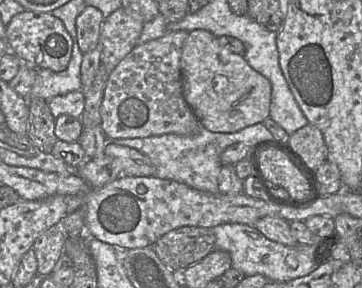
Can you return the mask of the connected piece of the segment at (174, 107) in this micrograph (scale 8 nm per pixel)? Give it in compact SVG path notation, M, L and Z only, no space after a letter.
M167 31L157 39L137 44L109 73L101 105L101 128L108 138L143 138L163 134L192 135L201 123L186 103L182 93L180 59L187 31Z

